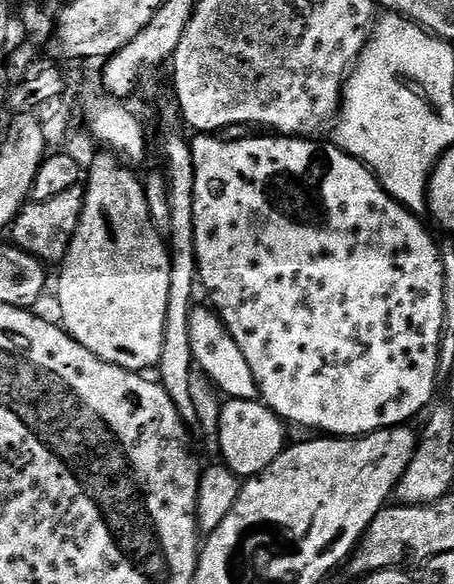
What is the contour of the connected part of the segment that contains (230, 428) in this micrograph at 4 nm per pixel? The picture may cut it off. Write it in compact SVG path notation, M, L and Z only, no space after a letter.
M226 399L221 406L219 422L220 459L225 468L237 477L258 476L275 458L279 458L287 447L285 428L281 417L274 414L260 399L231 400Z

